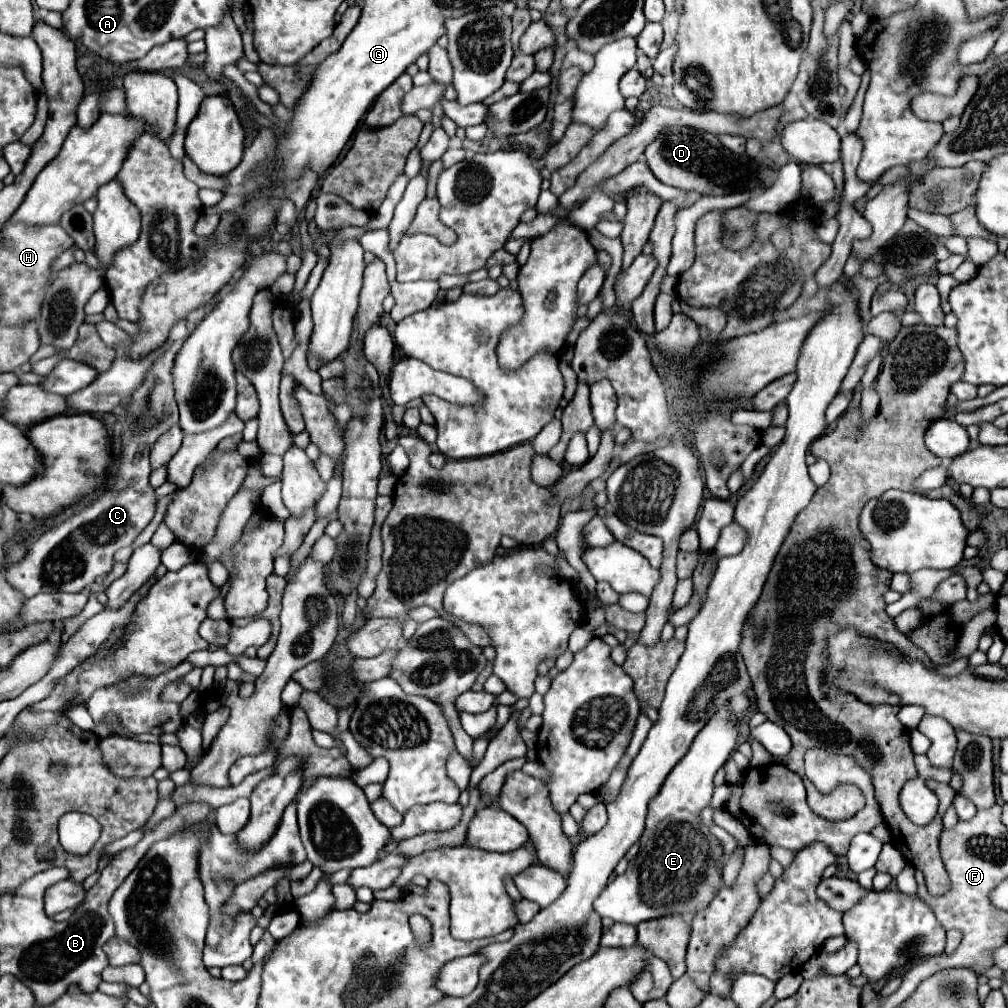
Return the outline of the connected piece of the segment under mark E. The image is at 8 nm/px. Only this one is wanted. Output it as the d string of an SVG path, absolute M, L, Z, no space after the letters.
M729 704L719 710L693 740L689 752L665 778L659 794L649 802L647 826L639 840L639 854L625 874L613 878L595 900L595 910L615 922L639 924L671 914L697 914L715 898L721 880L721 842L701 822L701 810L711 804L713 776L735 748L737 722L729 716Z

